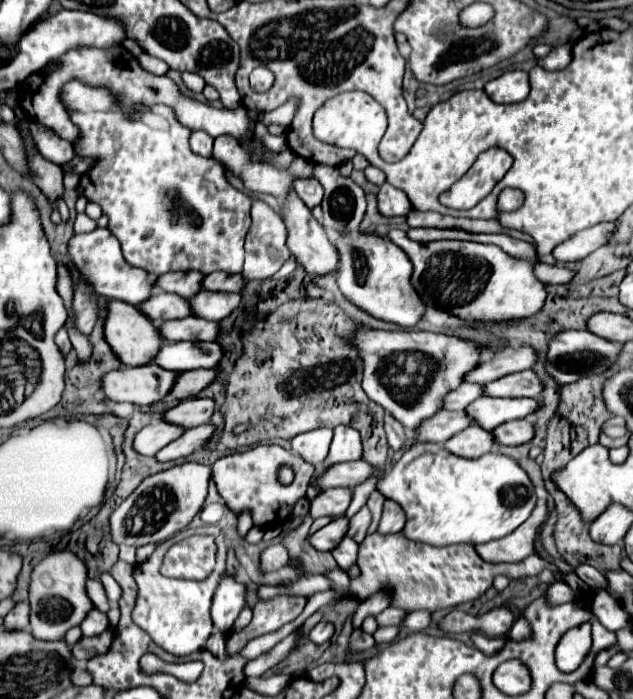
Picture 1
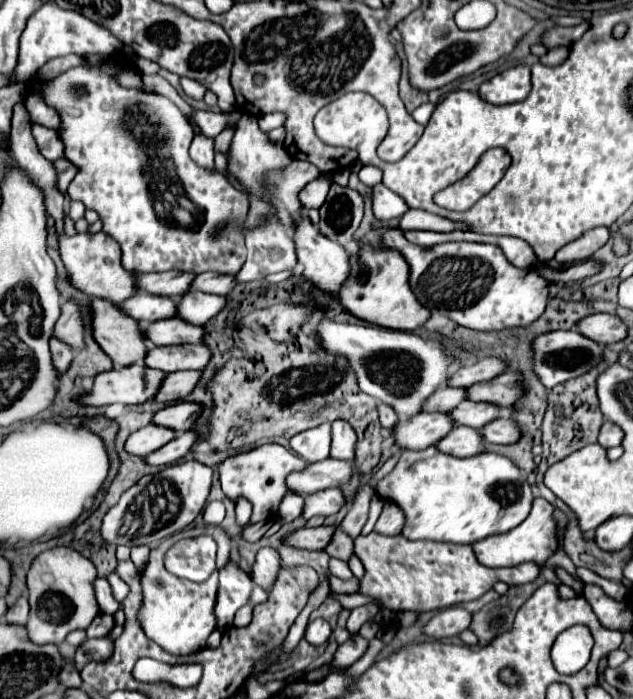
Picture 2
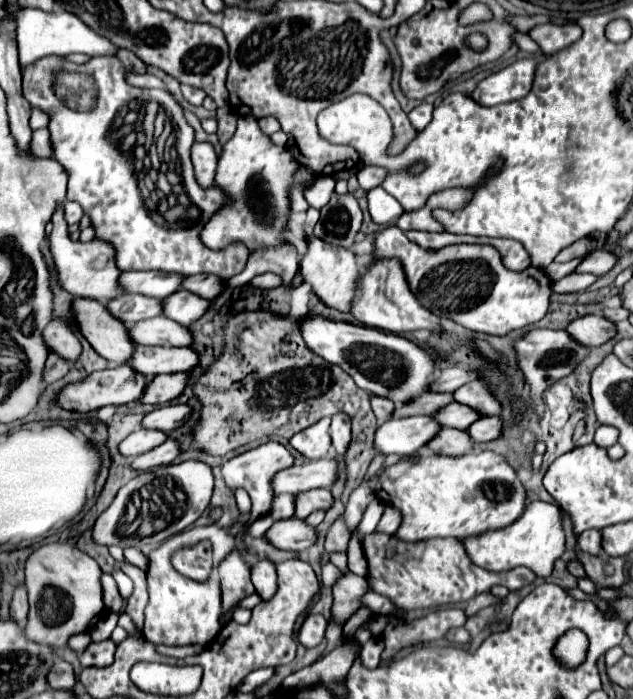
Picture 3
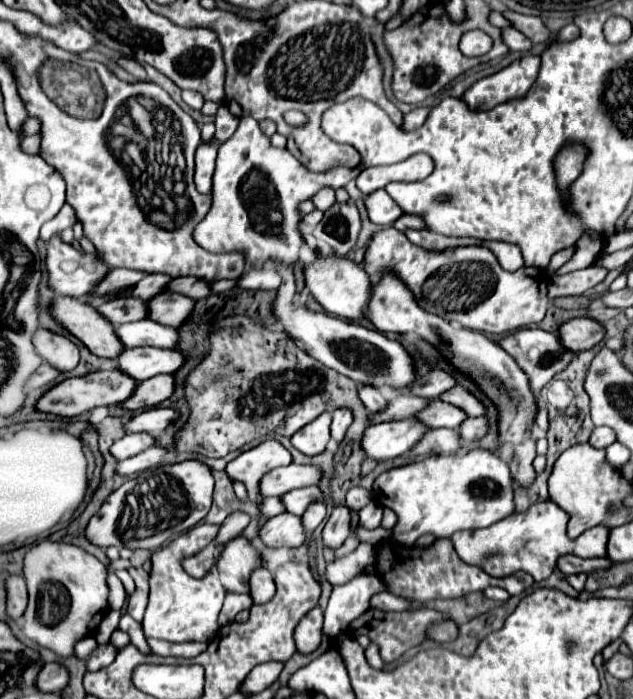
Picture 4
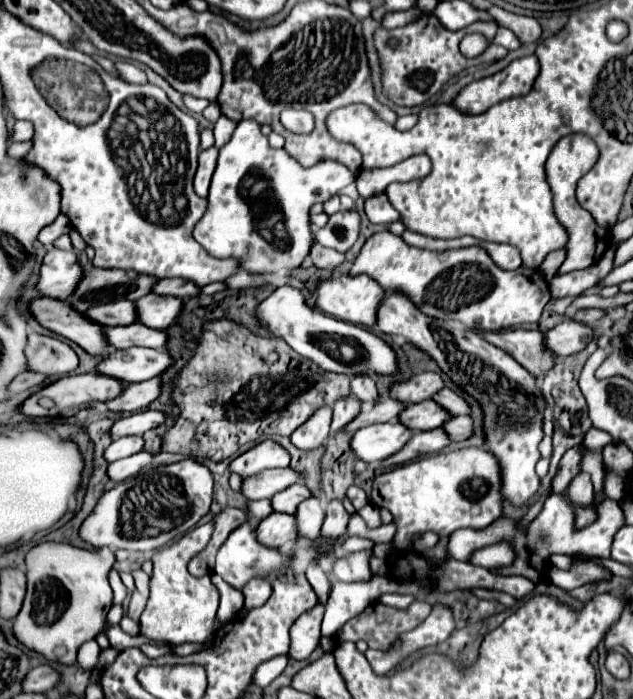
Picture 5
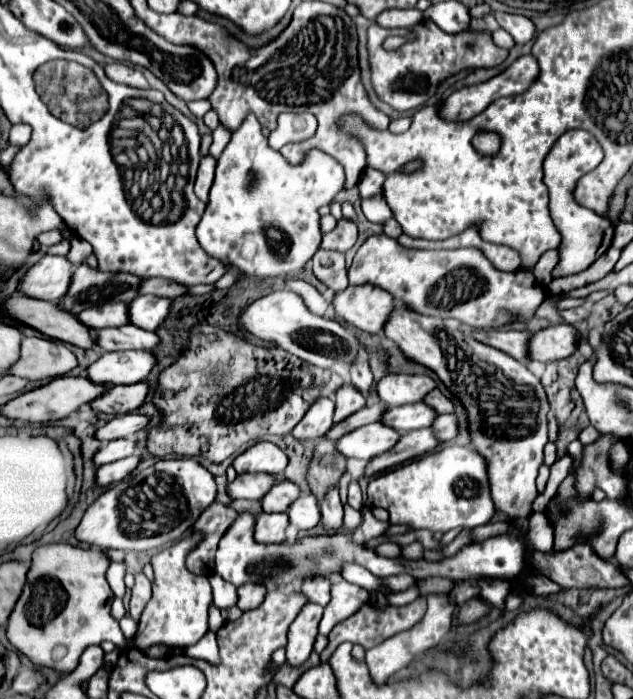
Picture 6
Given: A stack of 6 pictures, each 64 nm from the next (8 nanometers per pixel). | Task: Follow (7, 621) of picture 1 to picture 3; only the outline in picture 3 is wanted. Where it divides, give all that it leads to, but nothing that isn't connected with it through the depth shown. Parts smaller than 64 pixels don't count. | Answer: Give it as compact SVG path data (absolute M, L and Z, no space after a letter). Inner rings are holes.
M20 586L20 588L16 588L14 600L10 604L10 618L14 622L24 622L26 616L28 616L28 596L26 596L24 586Z

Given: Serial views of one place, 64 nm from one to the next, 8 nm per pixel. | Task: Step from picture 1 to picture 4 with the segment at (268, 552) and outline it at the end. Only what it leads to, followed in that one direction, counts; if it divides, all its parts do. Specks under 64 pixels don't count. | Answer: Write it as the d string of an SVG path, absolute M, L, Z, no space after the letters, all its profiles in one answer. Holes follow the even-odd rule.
M260 566L258 570L252 572L250 578L250 596L254 598L254 604L264 604L270 602L274 592L276 592L276 584L274 584L274 576L266 566Z

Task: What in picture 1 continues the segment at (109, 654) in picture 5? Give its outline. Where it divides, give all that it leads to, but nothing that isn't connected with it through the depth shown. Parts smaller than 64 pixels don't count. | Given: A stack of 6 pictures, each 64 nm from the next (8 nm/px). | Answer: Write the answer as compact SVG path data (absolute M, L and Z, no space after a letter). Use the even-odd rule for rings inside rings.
M106 628L106 630L104 630L102 634L98 634L98 636L90 636L90 638L82 636L82 638L72 646L72 654L74 654L76 660L88 660L88 658L92 658L92 656L96 656L96 654L106 652L106 650L110 648L110 644L112 644L112 638L114 638L112 628Z

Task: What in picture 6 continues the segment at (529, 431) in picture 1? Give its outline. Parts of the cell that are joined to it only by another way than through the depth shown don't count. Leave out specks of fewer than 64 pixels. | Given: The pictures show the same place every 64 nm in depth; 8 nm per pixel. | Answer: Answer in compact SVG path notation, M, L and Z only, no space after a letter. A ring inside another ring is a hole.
M440 414L438 422L434 422L432 428L438 434L440 442L450 442L460 434L460 422L454 414Z

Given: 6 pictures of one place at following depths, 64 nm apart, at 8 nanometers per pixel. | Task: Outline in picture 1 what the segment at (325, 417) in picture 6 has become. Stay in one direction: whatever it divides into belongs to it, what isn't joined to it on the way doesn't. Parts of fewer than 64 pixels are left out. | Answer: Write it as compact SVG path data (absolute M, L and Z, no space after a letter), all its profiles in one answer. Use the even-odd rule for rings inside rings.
M310 430L306 434L298 434L292 438L292 450L300 454L306 462L320 466L328 456L328 446L332 442L332 430Z

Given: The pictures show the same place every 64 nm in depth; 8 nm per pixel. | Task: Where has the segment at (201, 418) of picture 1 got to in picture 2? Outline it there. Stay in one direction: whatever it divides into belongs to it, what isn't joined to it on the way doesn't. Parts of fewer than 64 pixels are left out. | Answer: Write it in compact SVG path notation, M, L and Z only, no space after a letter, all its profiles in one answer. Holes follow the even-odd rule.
M196 402L168 404L166 408L162 408L160 412L154 414L154 424L172 428L172 430L176 430L176 434L182 434L196 424L202 410L204 410L204 406L196 404Z

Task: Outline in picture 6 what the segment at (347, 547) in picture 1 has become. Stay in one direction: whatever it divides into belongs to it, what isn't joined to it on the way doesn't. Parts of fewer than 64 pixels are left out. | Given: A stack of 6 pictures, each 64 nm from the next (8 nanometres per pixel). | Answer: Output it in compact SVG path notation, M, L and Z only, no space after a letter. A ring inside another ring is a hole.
M338 488L330 490L326 498L320 502L320 512L322 512L322 526L328 532L338 532L344 524L344 506L338 496Z

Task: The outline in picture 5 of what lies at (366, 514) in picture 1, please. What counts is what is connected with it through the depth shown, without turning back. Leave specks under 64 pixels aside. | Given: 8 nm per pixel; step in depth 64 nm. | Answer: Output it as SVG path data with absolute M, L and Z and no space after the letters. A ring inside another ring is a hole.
M350 486L350 490L348 490L348 498L350 498L350 502L354 504L356 510L360 510L362 506L366 506L366 504L370 502L368 496L366 496L366 492L364 492L362 488L358 488L358 486Z

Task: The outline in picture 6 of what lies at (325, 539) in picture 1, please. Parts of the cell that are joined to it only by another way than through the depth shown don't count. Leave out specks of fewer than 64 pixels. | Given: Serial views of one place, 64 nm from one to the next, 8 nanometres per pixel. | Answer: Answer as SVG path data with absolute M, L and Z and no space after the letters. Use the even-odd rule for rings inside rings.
M260 514L256 520L256 542L262 544L280 544L286 542L288 516L286 514Z

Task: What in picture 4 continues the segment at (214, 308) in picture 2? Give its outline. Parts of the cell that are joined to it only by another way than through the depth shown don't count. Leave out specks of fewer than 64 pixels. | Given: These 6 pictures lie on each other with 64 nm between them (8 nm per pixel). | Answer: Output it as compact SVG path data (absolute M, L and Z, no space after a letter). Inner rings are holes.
M162 292L158 298L150 300L150 316L156 322L180 328L196 308L196 300L178 294L178 292Z

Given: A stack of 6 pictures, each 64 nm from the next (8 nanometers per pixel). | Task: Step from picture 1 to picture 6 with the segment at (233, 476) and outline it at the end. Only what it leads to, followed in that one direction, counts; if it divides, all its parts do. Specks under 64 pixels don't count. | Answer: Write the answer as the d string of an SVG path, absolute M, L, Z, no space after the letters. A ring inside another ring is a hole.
M258 442L250 446L244 454L234 458L232 462L234 470L238 474L248 472L270 472L270 474L282 474L288 466L288 456L282 448L278 448L272 442Z

